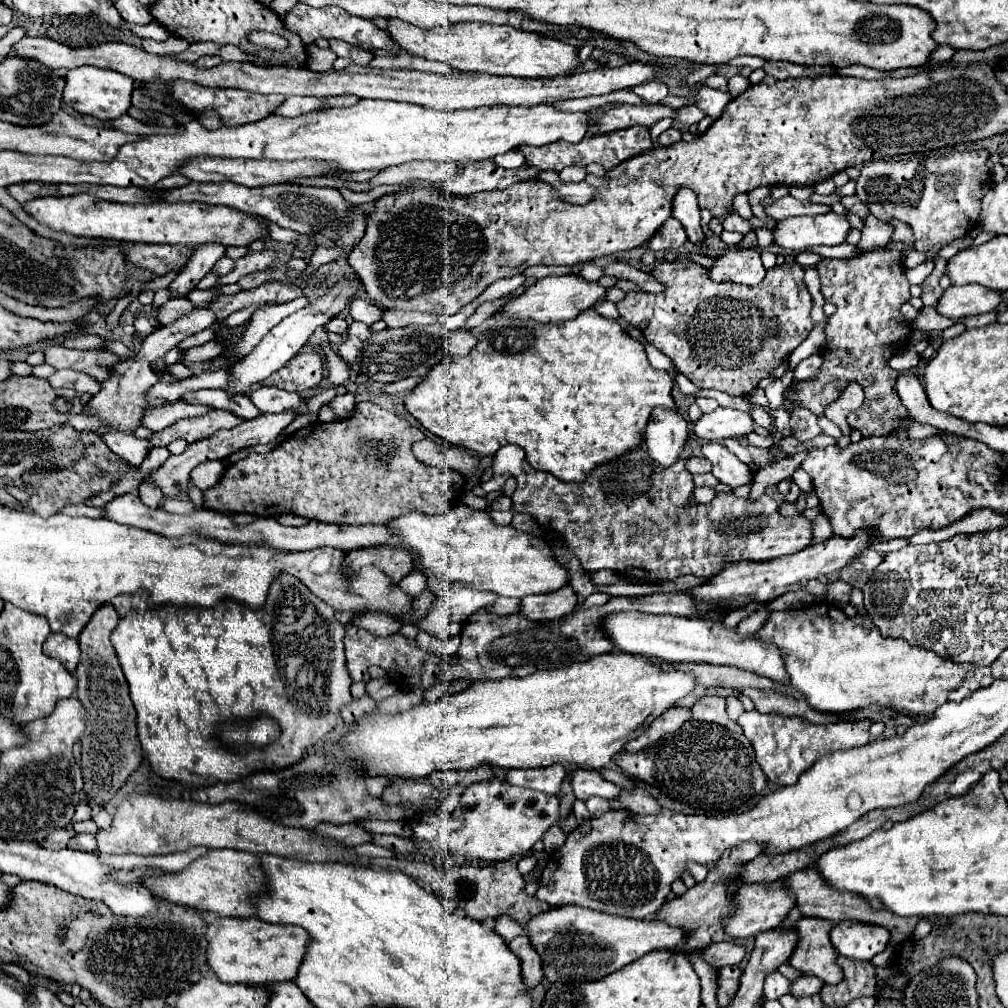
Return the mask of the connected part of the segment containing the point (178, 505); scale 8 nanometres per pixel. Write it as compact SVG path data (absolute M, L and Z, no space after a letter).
M166 499L160 505L160 509L166 511L166 513L190 513L190 511L198 511L198 509L204 509L204 507L194 507L188 499Z

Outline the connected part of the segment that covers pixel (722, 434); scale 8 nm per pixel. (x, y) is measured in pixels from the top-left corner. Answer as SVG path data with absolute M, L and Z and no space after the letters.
M718 407L704 413L694 425L692 433L706 441L724 441L728 437L746 437L752 431L754 419L748 413Z

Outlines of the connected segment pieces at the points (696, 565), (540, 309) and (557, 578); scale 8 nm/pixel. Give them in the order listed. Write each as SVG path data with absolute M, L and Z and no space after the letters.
M686 443L678 461L666 469L650 459L642 445L594 467L584 483L560 483L530 467L521 447L506 445L494 454L492 471L518 481L512 493L514 513L528 513L562 533L584 571L610 569L650 581L672 581L680 575L712 577L730 561L770 561L810 545L812 523L806 517L782 517L770 495L752 501L720 491L706 505L692 503L694 483L686 471L690 457L692 449Z
M580 275L544 277L544 279L538 279L536 285L528 287L518 299L504 305L500 311L512 317L518 317L518 319L532 319L538 323L562 323L594 307L604 297L606 297L606 287L602 287L598 281L586 281Z
M464 503L448 509L444 515L426 515L412 511L388 523L396 529L400 545L420 557L422 571L428 577L428 587L436 593L430 611L417 625L420 631L443 641L449 638L451 611L447 594L454 581L462 581L472 589L492 591L518 599L526 595L552 593L570 583L566 567L554 559L544 539L516 531L512 525L496 525L488 519L486 511L474 511Z

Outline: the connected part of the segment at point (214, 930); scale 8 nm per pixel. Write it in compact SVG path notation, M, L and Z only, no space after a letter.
M226 917L208 927L208 963L224 983L270 985L292 981L304 959L310 935L296 925L272 925L262 919Z

